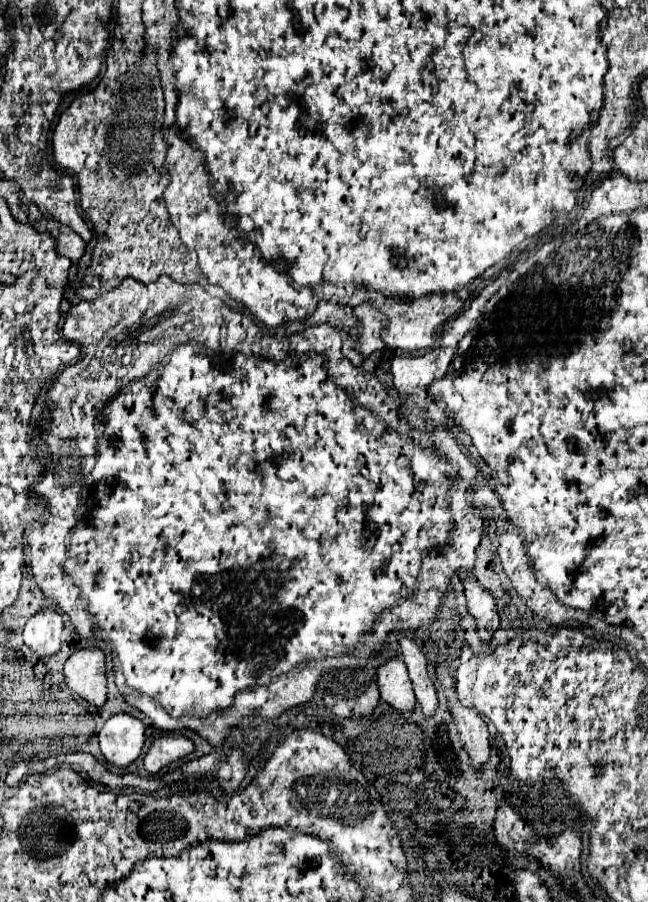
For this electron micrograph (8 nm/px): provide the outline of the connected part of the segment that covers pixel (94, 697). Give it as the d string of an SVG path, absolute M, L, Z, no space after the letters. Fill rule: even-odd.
M78 649L64 667L66 685L92 703L94 707L104 707L108 699L106 673L104 673L104 653L100 649Z

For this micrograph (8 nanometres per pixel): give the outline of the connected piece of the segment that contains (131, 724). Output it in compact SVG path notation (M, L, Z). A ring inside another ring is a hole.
M128 713L112 715L100 731L100 751L106 763L116 769L132 765L140 757L144 741L142 721Z

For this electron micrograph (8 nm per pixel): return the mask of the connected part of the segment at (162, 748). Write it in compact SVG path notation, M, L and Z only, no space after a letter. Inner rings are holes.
M164 733L162 737L158 737L150 751L144 757L144 769L150 775L156 775L160 769L168 767L170 763L184 759L186 755L190 755L194 751L194 745L188 737L184 737L182 733Z

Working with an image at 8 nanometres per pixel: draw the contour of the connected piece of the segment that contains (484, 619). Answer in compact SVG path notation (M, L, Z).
M472 581L464 583L464 593L466 593L466 607L468 607L468 613L476 621L476 631L478 631L480 641L490 643L492 633L488 631L496 631L500 623L500 617L494 605L494 597Z

